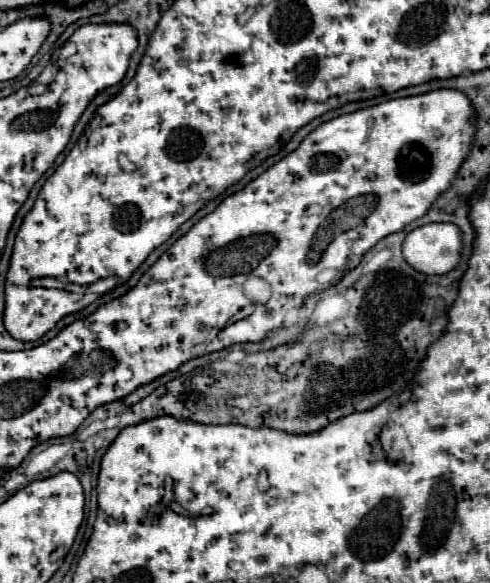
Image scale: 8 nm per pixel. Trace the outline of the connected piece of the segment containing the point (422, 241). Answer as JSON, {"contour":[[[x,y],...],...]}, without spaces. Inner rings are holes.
{"contour":[[[427,224],[407,234],[403,256],[423,274],[447,274],[457,268],[463,250],[463,232],[455,224]]]}

